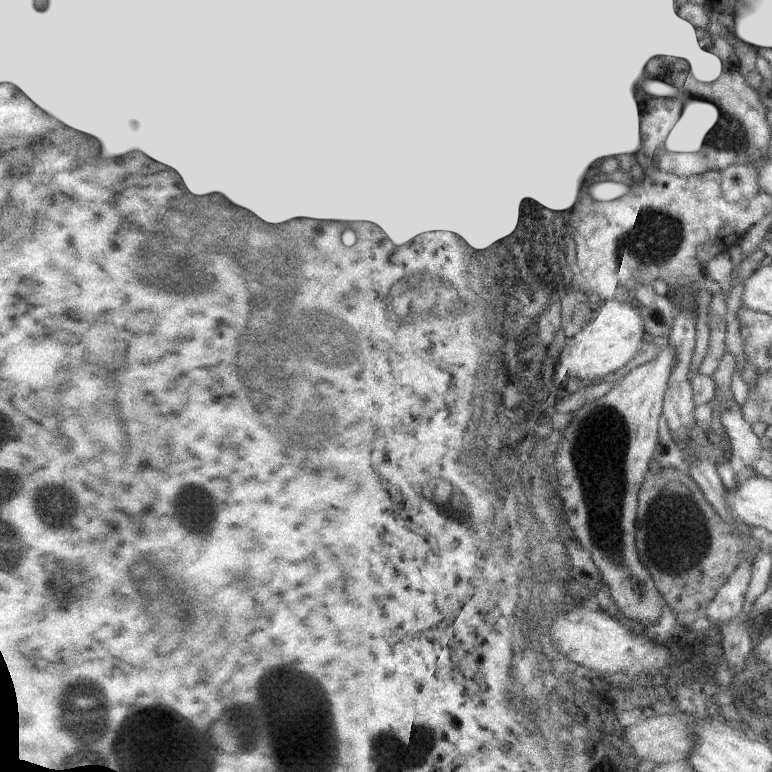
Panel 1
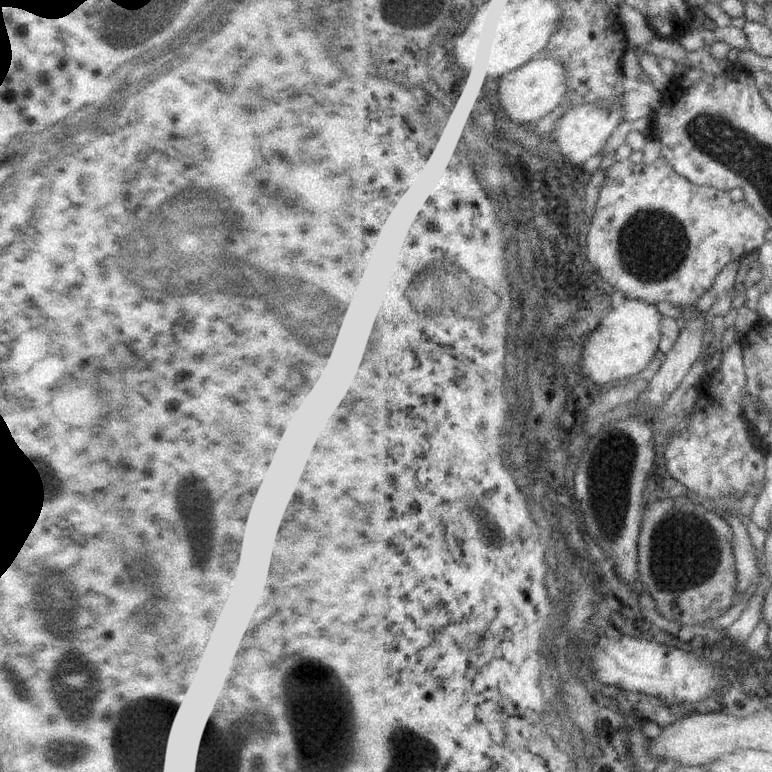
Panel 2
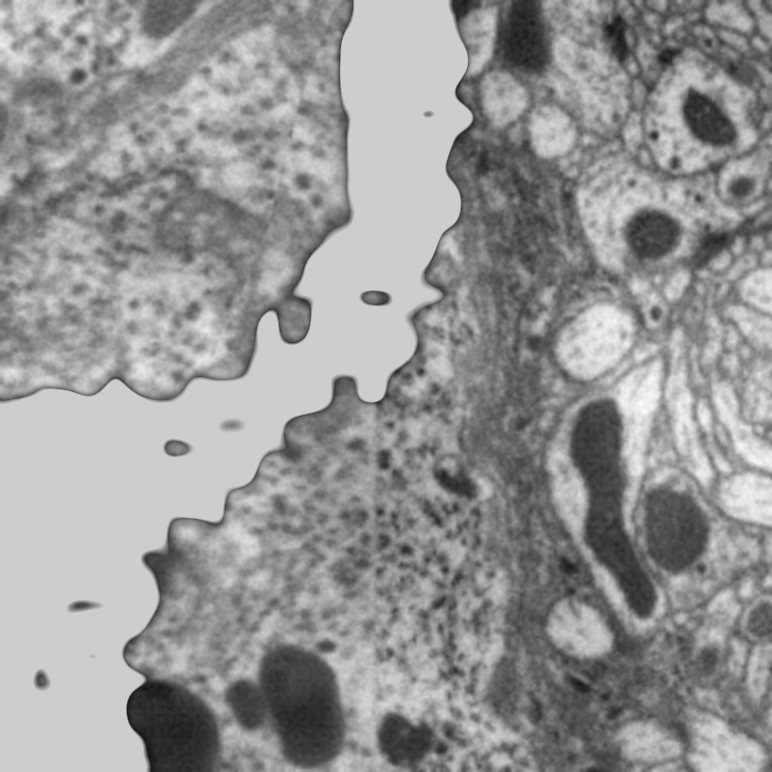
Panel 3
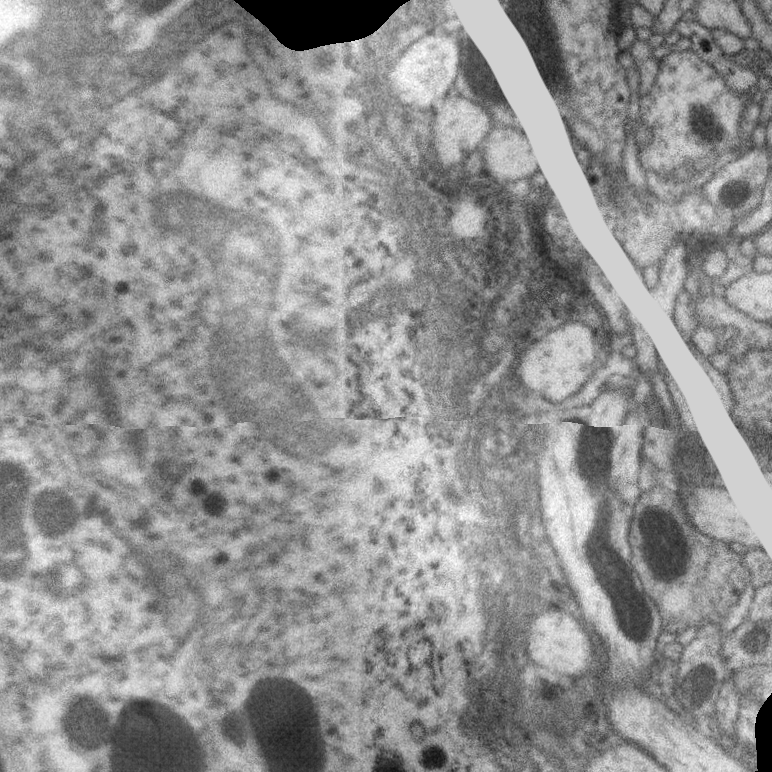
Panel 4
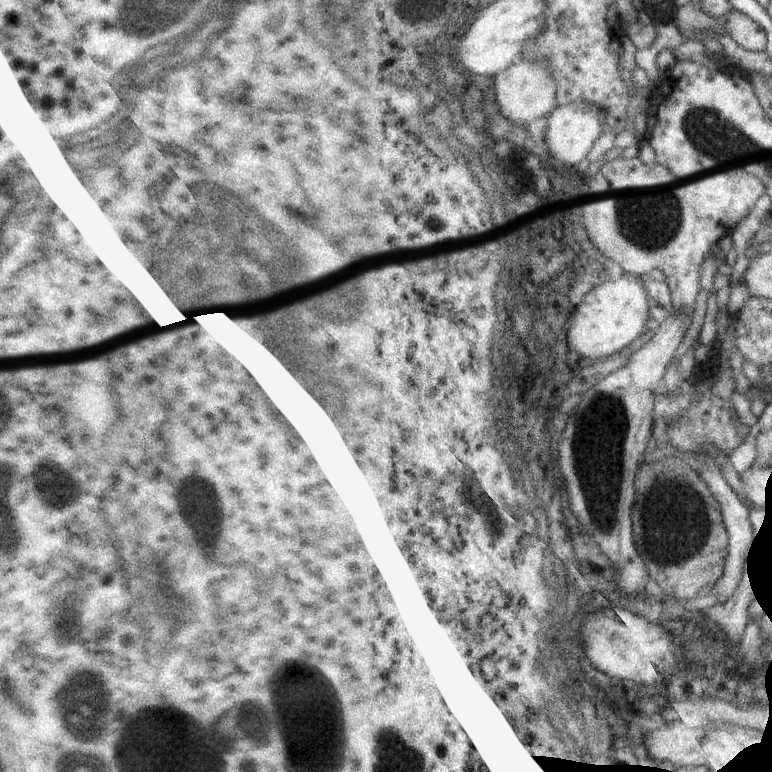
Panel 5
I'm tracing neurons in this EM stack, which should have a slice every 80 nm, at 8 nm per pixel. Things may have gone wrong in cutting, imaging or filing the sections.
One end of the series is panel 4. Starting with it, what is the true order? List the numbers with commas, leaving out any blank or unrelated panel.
4, 3, 1, 5, 2

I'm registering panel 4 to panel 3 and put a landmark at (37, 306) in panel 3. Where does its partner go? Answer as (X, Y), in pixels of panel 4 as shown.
(20, 298)

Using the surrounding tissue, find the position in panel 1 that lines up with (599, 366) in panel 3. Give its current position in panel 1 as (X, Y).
(599, 368)

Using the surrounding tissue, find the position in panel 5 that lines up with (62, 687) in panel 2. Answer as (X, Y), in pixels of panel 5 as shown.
(73, 703)

